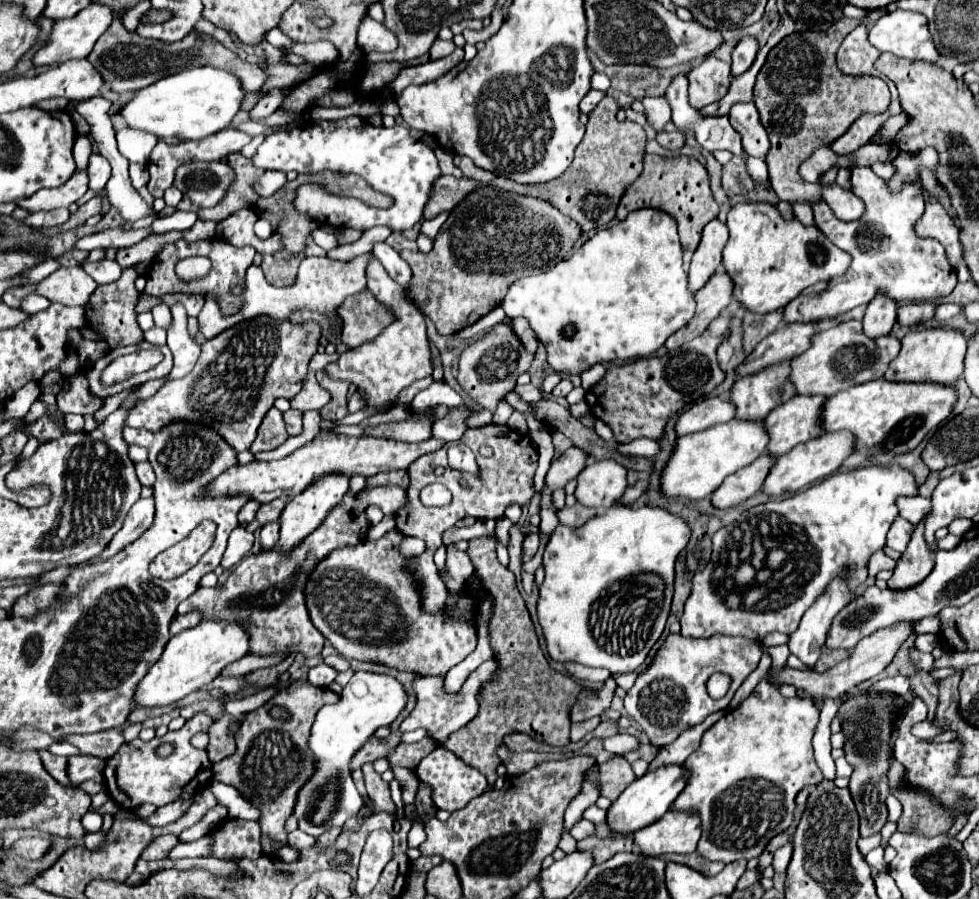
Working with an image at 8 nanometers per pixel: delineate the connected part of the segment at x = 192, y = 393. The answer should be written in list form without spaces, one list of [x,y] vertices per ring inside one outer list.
[[[257,317],[255,321],[243,321],[243,325],[235,325],[235,329],[227,329],[219,337],[205,341],[201,345],[201,355],[193,371],[183,379],[167,381],[155,393],[155,397],[143,399],[135,407],[131,407],[127,411],[125,425],[147,429],[153,433],[173,423],[205,425],[215,429],[235,451],[245,451],[253,443],[257,427],[265,417],[265,413],[273,407],[273,401],[277,397],[291,399],[295,393],[299,393],[301,383],[307,375],[307,363],[317,351],[317,345],[319,345],[319,327],[311,321],[303,325],[291,321],[271,321],[271,317]]]

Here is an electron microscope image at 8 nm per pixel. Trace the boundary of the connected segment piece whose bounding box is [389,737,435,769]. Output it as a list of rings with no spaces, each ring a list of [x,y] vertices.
[[[427,737],[419,743],[399,743],[391,753],[389,753],[389,761],[391,761],[391,767],[393,765],[403,765],[403,767],[417,767],[419,761],[429,755],[431,751],[435,749],[435,743],[433,741],[427,741]]]

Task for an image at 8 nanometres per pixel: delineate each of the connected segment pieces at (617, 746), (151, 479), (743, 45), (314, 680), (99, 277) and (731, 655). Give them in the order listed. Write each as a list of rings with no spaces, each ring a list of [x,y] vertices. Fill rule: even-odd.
[[[617,733],[613,737],[607,737],[603,739],[603,747],[609,751],[609,753],[627,753],[631,749],[635,749],[639,745],[639,741],[633,737],[633,735],[627,735],[627,733]]]
[[[137,463],[135,469],[137,469],[137,477],[139,477],[141,485],[153,487],[153,483],[155,483],[155,473],[153,473],[151,465],[149,465],[149,463]]]
[[[751,35],[743,37],[743,39],[739,41],[739,45],[735,47],[735,51],[733,51],[731,75],[741,75],[741,73],[745,73],[745,71],[753,65],[757,51],[759,51],[759,41],[757,41],[755,37],[751,37]]]
[[[321,663],[321,665],[317,665],[317,667],[313,667],[309,671],[309,683],[311,685],[317,685],[317,687],[329,687],[335,681],[337,675],[339,675],[337,669]]]
[[[101,259],[97,263],[89,263],[83,267],[87,275],[91,275],[99,285],[103,283],[113,283],[121,277],[121,265],[117,261],[109,261],[109,259]]]
[[[671,633],[655,653],[653,661],[647,665],[647,669],[635,679],[635,685],[627,691],[625,711],[641,725],[651,745],[669,745],[685,729],[701,723],[713,711],[725,709],[737,687],[751,671],[755,671],[759,659],[761,649],[755,645],[755,641],[747,641],[745,637],[713,635],[707,639],[695,639],[681,633]],[[717,671],[731,677],[731,687],[727,695],[719,701],[711,699],[705,689],[705,681]]]

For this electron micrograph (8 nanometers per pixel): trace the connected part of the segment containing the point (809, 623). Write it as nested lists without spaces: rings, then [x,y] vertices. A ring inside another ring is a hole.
[[[833,581],[831,589],[823,593],[823,597],[811,609],[807,609],[797,631],[791,633],[787,645],[791,653],[797,655],[805,665],[815,665],[819,661],[831,621],[849,603],[849,597],[851,593],[847,593],[843,581]]]

